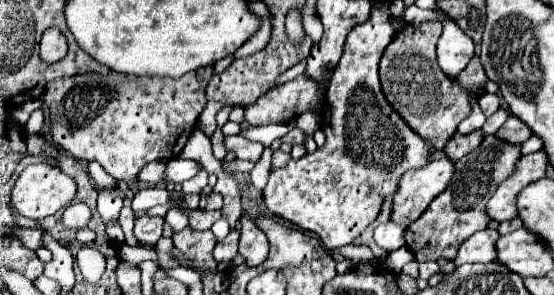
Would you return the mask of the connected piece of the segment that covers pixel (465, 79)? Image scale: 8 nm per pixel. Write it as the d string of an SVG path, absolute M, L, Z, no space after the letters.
M424 22L424 24L404 26L404 30L396 34L392 44L388 44L386 56L382 56L382 60L380 60L382 92L386 94L388 102L398 110L398 114L410 124L410 128L414 128L422 138L426 138L432 144L434 150L444 148L446 142L456 132L458 124L466 116L470 116L470 112L472 112L470 100L478 100L484 94L484 84L488 80L484 76L484 68L481 66L478 57L474 57L470 61L469 65L458 74L456 80L450 80L450 76L446 76L440 70L438 60L436 60L436 44L438 44L440 34L442 34L442 24L438 24L438 22Z

